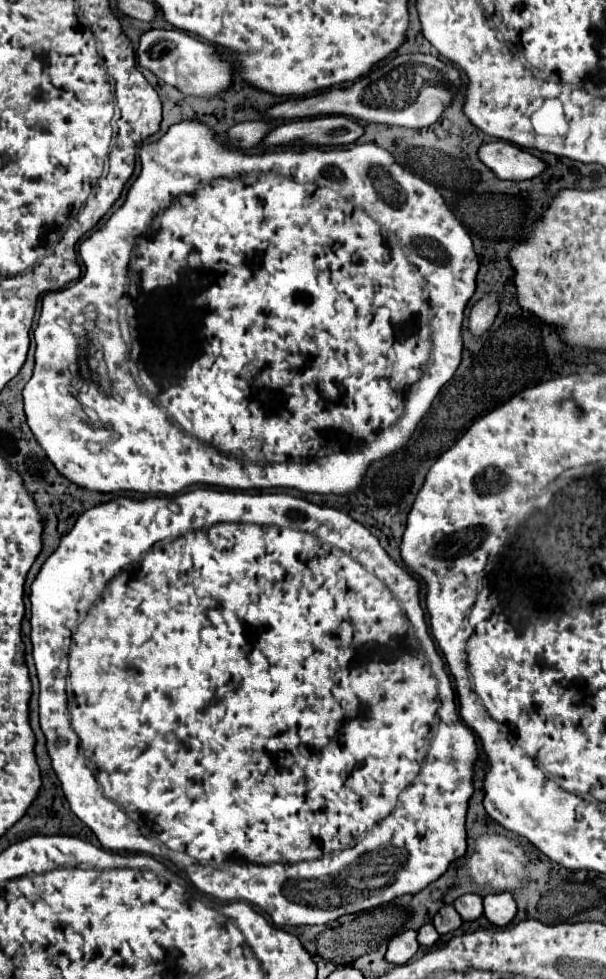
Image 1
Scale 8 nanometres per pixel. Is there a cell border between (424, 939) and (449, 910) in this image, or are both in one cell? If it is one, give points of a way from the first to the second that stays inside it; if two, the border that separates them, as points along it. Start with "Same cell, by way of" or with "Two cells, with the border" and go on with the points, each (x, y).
Two cells, with the border (433, 922), (433, 925), (435, 926), (435, 929), (437, 929), (437, 931), (440, 933), (440, 936)

